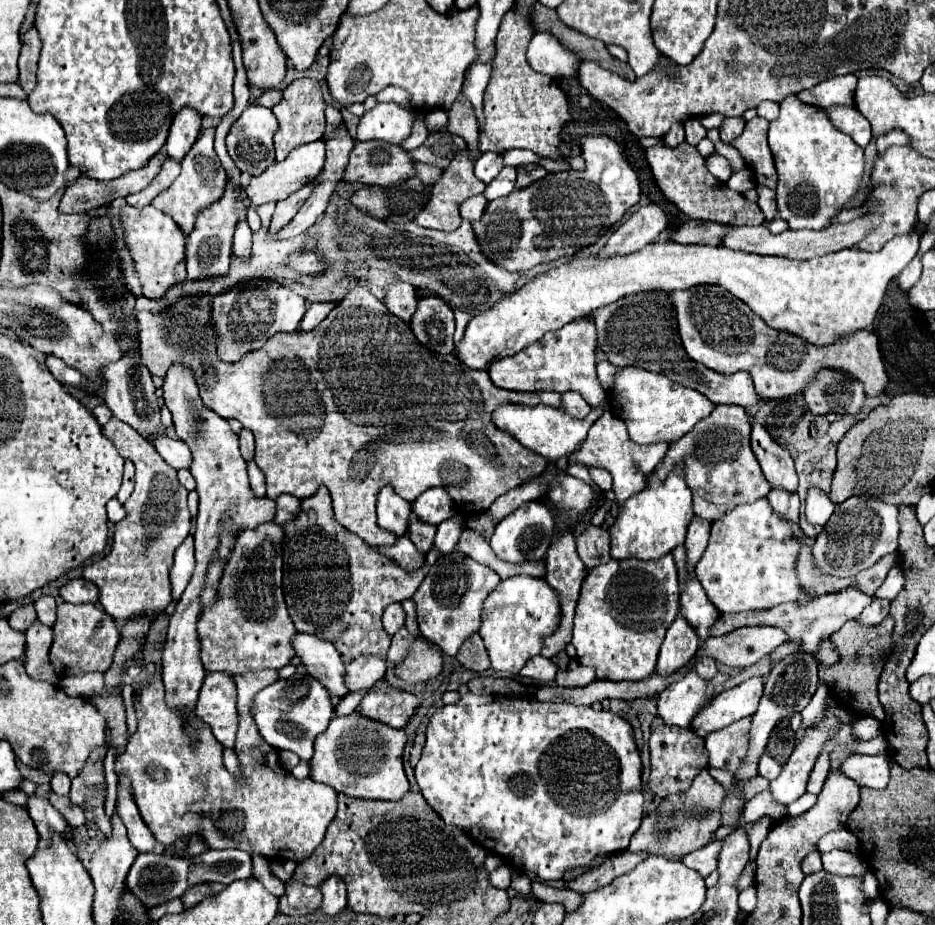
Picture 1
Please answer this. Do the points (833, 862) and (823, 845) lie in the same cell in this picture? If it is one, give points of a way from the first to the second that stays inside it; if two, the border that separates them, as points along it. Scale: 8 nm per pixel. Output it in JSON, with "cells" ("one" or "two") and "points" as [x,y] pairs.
{"cells":"two","points":[[821,853],[831,852],[832,850],[838,849],[847,850],[858,854]]}

